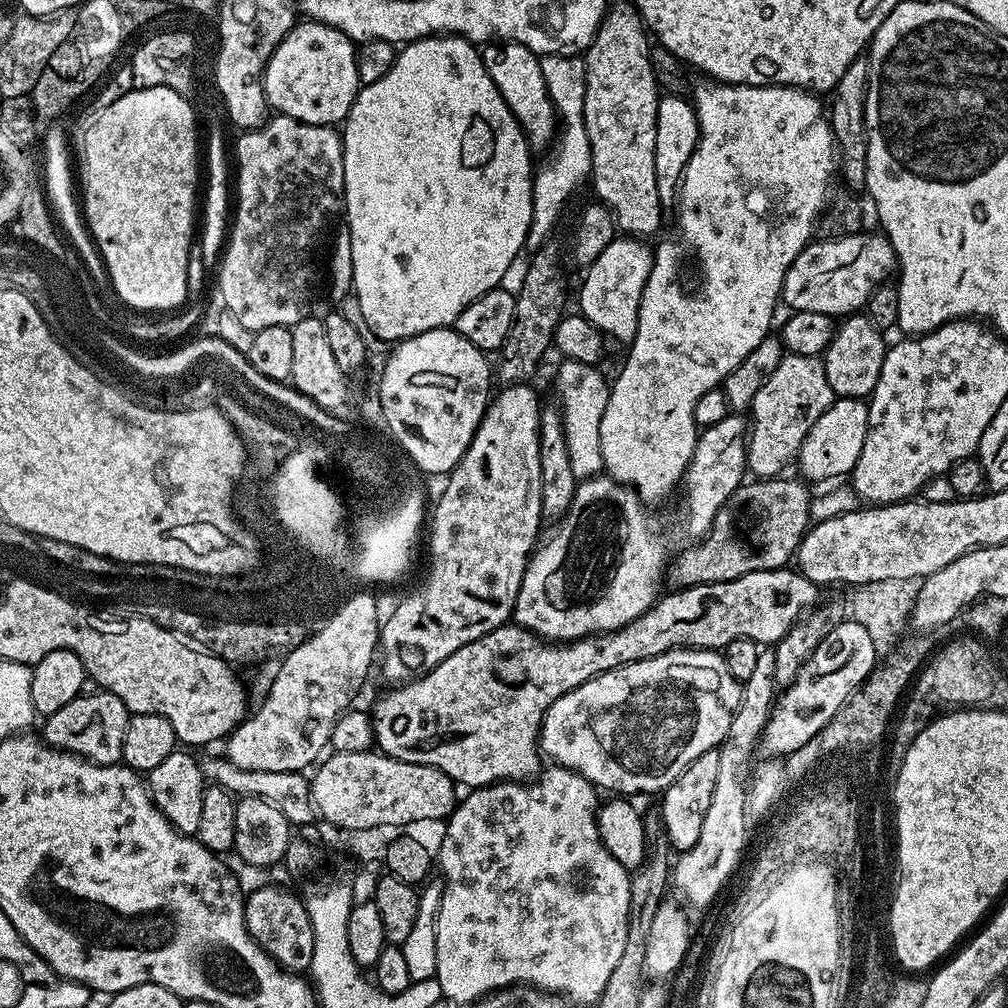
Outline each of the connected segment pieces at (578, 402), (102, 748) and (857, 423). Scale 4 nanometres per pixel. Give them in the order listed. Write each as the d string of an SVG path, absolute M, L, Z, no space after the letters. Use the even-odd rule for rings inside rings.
M563 359L561 363L556 372L556 392L560 398L558 404L561 409L561 416L564 419L564 437L566 438L566 450L570 454L570 466L578 478L595 476L604 466L602 462L602 437L599 427L602 412L609 400L610 384L607 378L605 380L598 372L599 369L595 365L569 359Z
M88 690L76 696L74 702L66 702L62 710L54 710L54 714L43 721L42 740L52 748L72 752L83 760L93 760L95 764L119 764L129 715L122 698L103 690Z
M855 396L833 399L832 405L820 415L818 422L810 426L810 432L802 442L798 453L799 475L808 482L832 480L835 476L847 477L858 462L858 454L862 454L867 429L868 406L863 399Z

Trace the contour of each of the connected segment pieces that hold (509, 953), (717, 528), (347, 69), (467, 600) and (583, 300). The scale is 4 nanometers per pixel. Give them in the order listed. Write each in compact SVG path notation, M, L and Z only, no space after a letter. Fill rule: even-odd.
M548 766L541 771L540 775L527 782L499 782L496 784L487 784L485 788L473 788L467 793L468 797L461 799L448 816L446 823L443 825L444 837L440 840L440 860L438 856L438 868L441 868L442 877L444 879L444 893L441 896L440 908L436 914L436 929L434 930L435 945L437 946L437 968L435 979L438 986L442 986L442 997L445 1001L453 1000L456 1004L464 1004L471 1006L476 1000L481 1000L487 996L489 992L495 992L501 988L510 988L516 985L531 986L539 988L543 991L553 993L558 996L567 998L573 1005L576 1004L592 1004L595 1005L599 1001L602 990L606 986L606 982L610 982L610 974L614 974L614 966L618 966L618 958L622 958L622 949L626 946L626 930L628 929L628 915L630 914L630 882L632 877L629 869L622 866L622 862L618 862L610 854L610 850L606 850L606 846L600 837L600 831L596 825L596 810L598 807L598 789L595 784L591 784L589 780L584 778L582 774L578 774L569 768L559 766Z
M756 478L751 481L753 484L741 483L720 507L718 514L714 514L714 522L708 535L692 542L685 552L680 552L677 556L675 553L666 569L667 587L679 590L693 588L699 584L730 582L734 578L742 578L742 574L785 567L795 557L800 539L810 527L810 491L808 492L809 485L803 479L784 479Z
M311 22L297 23L274 50L264 71L264 93L269 109L275 110L281 116L289 116L307 124L339 125L348 117L350 106L362 87L358 78L356 49L357 45L352 39L330 26Z
M528 382L510 384L501 387L501 392L498 393L499 391L497 391L489 399L488 409L480 420L480 425L470 442L470 446L464 451L463 458L457 462L455 468L447 473L446 481L448 480L448 485L445 486L444 493L441 494L440 501L436 504L436 509L433 510L432 508L430 512L432 533L428 536L428 552L432 555L432 561L428 564L428 577L425 578L424 585L421 588L416 588L409 596L402 597L397 602L396 609L388 617L385 615L380 624L378 666L380 662L380 672L389 680L387 682L389 685L395 686L409 680L415 680L416 677L429 672L434 666L438 666L438 662L450 658L450 654L454 654L454 650L462 650L462 646L490 634L490 630L500 628L513 619L518 590L522 586L522 578L528 565L528 557L532 555L537 547L538 539L536 540L536 535L540 532L540 524L542 525L542 478L540 477L540 459L538 458L542 401L536 397L536 392L531 386L532 384Z
M627 234L617 235L615 240L594 258L592 264L587 265L584 281L580 284L580 307L578 312L589 320L605 337L613 336L616 340L621 340L624 346L632 343L636 327L638 326L638 306L642 302L642 290L646 286L646 278L650 278L652 269L652 257L654 255L651 247L647 248L643 239Z

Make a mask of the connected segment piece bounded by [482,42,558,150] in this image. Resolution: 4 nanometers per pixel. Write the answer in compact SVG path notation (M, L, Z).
M511 42L489 43L482 55L490 78L494 78L494 86L498 86L502 98L506 98L506 106L510 106L514 118L520 123L520 129L528 137L529 145L536 150L547 149L557 135L558 117L542 78L540 56L526 46Z

